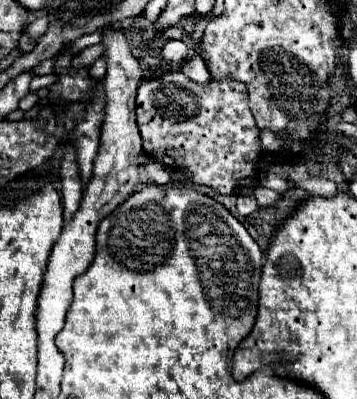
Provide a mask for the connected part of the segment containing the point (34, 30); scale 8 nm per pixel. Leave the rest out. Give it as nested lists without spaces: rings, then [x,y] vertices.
[[[41,16],[41,18],[37,18],[35,22],[31,22],[31,24],[29,24],[27,34],[29,34],[31,38],[39,38],[39,36],[41,36],[41,34],[47,30],[47,26],[49,26],[47,16]]]

